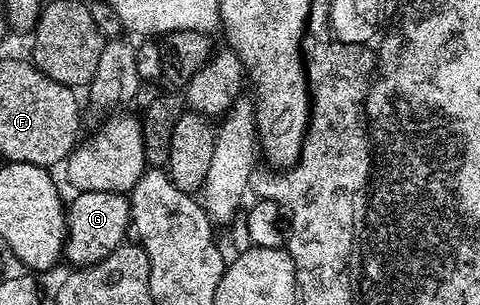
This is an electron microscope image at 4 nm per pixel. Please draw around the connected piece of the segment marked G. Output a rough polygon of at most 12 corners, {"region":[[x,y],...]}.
{"region":[[86,192],[66,207],[65,260],[89,267],[129,234],[129,196]]}

